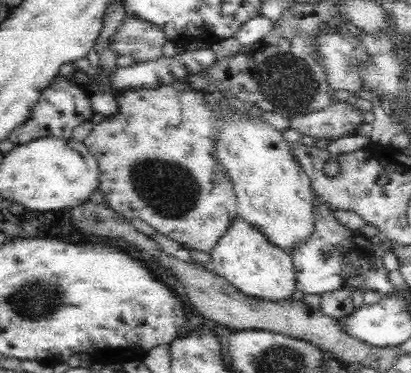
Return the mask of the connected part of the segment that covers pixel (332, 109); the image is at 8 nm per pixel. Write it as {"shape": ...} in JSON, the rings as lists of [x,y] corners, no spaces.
{"shape":[[[331,100],[325,110],[291,118],[289,127],[302,136],[332,141],[344,135],[357,134],[358,126],[364,122],[362,114],[363,112],[352,106],[352,102]]]}

